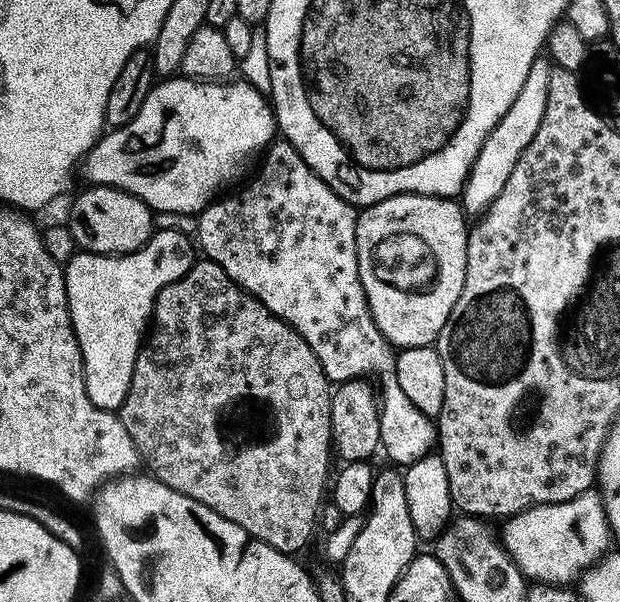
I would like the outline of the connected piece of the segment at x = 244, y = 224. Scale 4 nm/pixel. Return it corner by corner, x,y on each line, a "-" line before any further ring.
284,138
274,139
273,143
265,149
260,164
261,169
258,170
257,177
242,192
237,192
234,196
222,195
220,198
214,199
213,203
209,204
206,208
202,208
196,217
196,220
198,220
195,240
199,245
200,251
201,248
205,251
202,252
204,259
218,264
244,292
250,292
255,299
263,302
263,306
267,306
267,310
271,310
271,314
275,314
281,320
288,322
305,339
307,346
311,346
311,350
315,350
315,358
319,358
319,362
325,371
325,376
330,382
344,382
346,380
359,380
372,377
379,385
383,452
386,452
394,460
390,461
397,466
408,466
419,462
420,459
430,455
434,451
437,429
434,421
421,413
416,408
415,403
411,402
403,390
400,389
399,378
396,377
398,353
395,351
393,345
389,343
389,339
381,333
379,326
375,326
375,318
371,318
369,303
367,302
365,291
359,278
359,262
357,261
357,251
355,250
355,226
357,225
358,209
346,202
339,194
335,194
335,190
331,190
331,186
327,186
327,182
323,182
323,178
319,178
315,174
315,170
311,170
311,166
307,166
307,162
303,162
299,150
295,150
295,146
291,146
288,140

